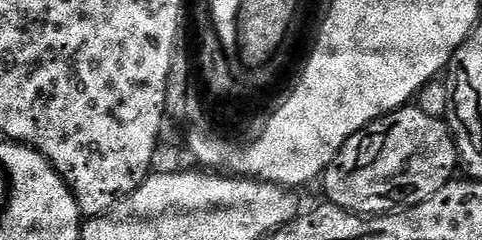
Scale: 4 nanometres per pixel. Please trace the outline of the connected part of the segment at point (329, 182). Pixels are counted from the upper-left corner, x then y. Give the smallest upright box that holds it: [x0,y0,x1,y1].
[321,105,460,215]

